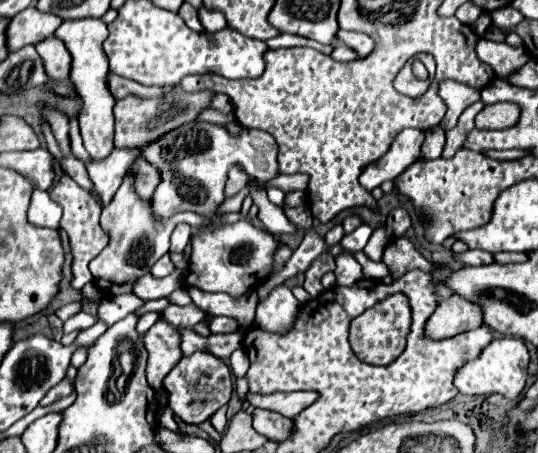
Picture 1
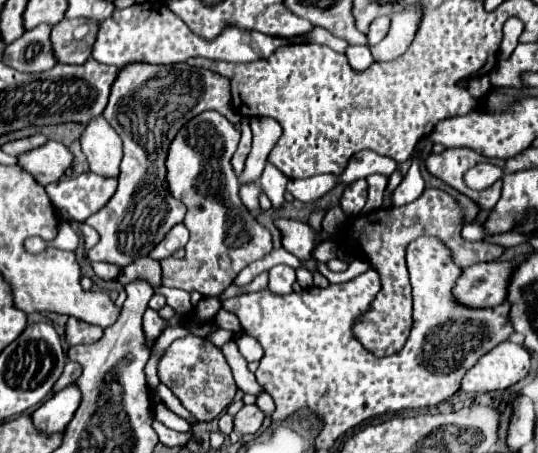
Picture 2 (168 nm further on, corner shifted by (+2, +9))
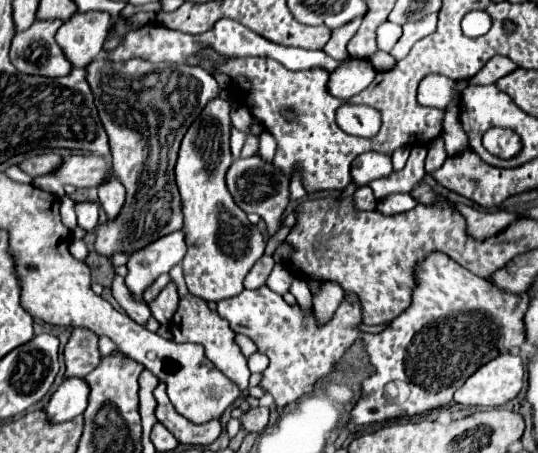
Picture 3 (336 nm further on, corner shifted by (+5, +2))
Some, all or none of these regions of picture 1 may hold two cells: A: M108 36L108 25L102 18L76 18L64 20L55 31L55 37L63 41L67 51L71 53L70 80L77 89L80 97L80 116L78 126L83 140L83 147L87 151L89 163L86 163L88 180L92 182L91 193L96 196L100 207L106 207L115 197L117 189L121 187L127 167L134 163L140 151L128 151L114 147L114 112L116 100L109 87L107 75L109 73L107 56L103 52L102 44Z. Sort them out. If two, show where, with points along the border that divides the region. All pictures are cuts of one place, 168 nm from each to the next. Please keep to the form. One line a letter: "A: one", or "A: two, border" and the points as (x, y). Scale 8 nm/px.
A: two, border (114, 147), (106, 158), (90, 161)

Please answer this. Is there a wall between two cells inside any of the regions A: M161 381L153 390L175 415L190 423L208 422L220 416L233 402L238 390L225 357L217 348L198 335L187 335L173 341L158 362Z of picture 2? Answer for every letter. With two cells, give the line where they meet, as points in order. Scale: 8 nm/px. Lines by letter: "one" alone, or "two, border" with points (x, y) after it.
A: two, border (160, 383), (162, 382), (178, 398), (182, 406), (196, 421)

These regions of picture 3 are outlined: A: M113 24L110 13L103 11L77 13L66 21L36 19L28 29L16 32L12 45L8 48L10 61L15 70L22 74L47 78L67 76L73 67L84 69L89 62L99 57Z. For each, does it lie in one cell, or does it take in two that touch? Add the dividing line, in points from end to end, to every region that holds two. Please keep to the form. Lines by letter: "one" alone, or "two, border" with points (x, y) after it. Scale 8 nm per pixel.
A: two, border (63, 21), (56, 31), (55, 41), (73, 66)

